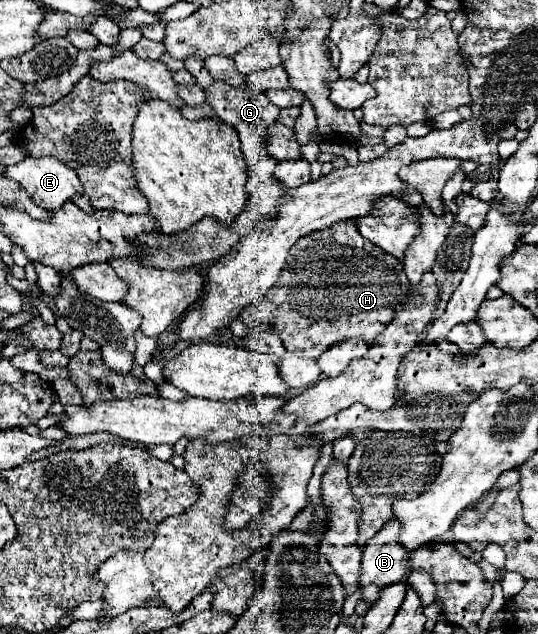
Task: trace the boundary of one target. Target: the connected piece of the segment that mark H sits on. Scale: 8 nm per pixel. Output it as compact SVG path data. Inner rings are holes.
M343 220L327 230L319 230L297 240L281 270L283 272L277 284L273 284L267 296L249 304L249 308L241 312L239 320L251 330L261 328L277 334L285 348L301 358L317 358L321 352L325 352L325 348L329 348L329 344L335 344L345 336L365 336L365 340L371 344L373 336L379 336L389 322L393 308L401 302L401 298L407 296L407 288L411 288L403 272L403 264L383 252L379 246L365 240L357 232L357 224L353 220Z

